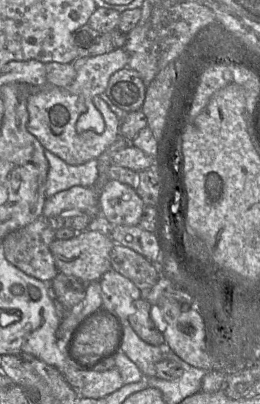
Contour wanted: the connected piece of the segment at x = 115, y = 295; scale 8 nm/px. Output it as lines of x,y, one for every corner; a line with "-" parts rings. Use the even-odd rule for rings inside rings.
109,270
99,280
103,309
112,311
121,321
135,312
135,302
142,291
128,278
115,270

